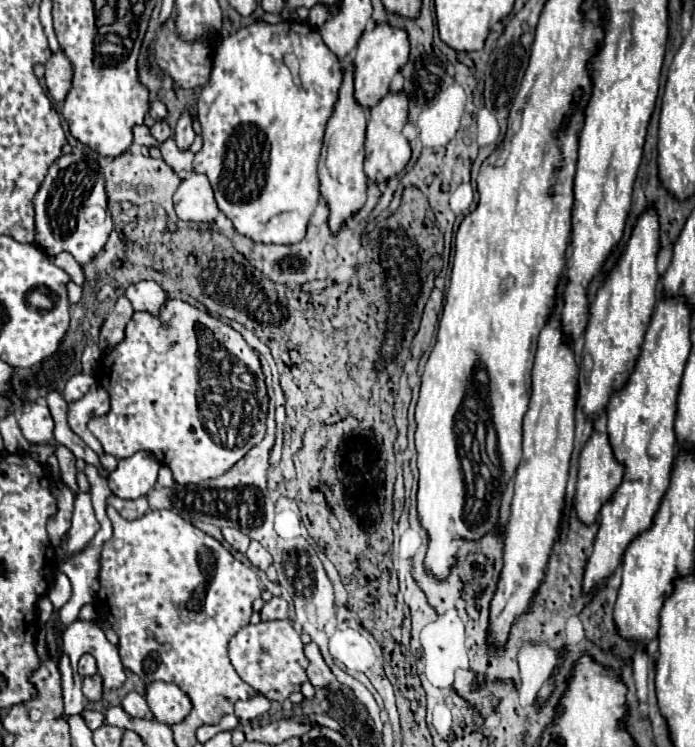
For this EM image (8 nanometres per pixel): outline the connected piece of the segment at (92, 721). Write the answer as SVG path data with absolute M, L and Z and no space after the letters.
M83 709L81 717L83 717L83 721L87 723L87 727L89 727L89 729L97 729L97 727L101 727L101 725L103 725L103 713L99 713L99 711Z

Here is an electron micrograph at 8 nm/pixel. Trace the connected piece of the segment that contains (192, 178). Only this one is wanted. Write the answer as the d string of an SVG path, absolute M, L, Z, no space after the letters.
M191 173L185 181L181 181L177 193L173 195L175 213L181 221L195 223L213 223L219 215L219 207L213 197L213 189L207 177L199 173Z

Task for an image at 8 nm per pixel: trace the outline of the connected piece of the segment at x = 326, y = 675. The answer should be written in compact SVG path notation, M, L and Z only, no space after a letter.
M307 643L303 647L303 653L305 657L309 659L309 667L307 667L307 677L311 681L311 685L315 689L321 689L321 687L327 687L335 681L335 675L331 673L331 669L327 667L327 663L323 661L321 653L319 653L319 647L315 643Z

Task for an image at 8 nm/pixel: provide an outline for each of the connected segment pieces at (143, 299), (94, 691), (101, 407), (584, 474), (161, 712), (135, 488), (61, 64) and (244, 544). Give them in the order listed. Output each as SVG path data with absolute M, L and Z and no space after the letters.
M139 281L125 291L125 297L131 301L135 311L147 311L151 315L159 315L161 305L167 295L155 281Z
M91 675L83 679L83 695L89 701L99 701L101 699L101 677L99 675Z
M91 385L91 389L85 393L83 399L69 403L67 421L71 431L77 433L95 453L103 453L103 447L99 445L99 441L87 431L87 421L91 417L97 415L105 415L111 409L111 399L109 393L99 387L99 385Z
M593 433L589 441L585 443L581 457L579 457L579 481L577 481L577 491L575 491L575 511L581 523L591 525L595 523L601 507L613 497L617 487L621 485L623 479L623 465L619 465L613 457L609 437L607 433Z
M163 681L149 683L145 699L149 703L153 717L159 723L175 725L181 723L191 713L189 697L173 683L163 683Z
M137 451L131 457L119 459L117 467L107 475L109 489L123 499L143 497L153 489L159 467L161 463L151 451Z
M63 51L51 55L45 63L45 85L55 101L63 101L67 89L71 87L71 63L63 57Z
M225 527L223 529L223 537L225 537L225 541L233 547L233 549L237 549L239 553L245 553L247 551L247 547L249 547L249 537L247 535L243 535L239 529L231 529L231 527Z

